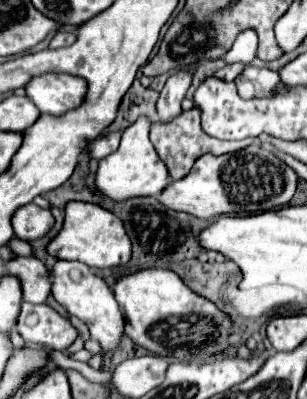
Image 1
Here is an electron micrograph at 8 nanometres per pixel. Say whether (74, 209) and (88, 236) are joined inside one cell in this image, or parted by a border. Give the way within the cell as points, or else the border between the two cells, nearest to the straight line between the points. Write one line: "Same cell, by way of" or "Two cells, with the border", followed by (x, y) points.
Same cell, by way of (77, 223)

